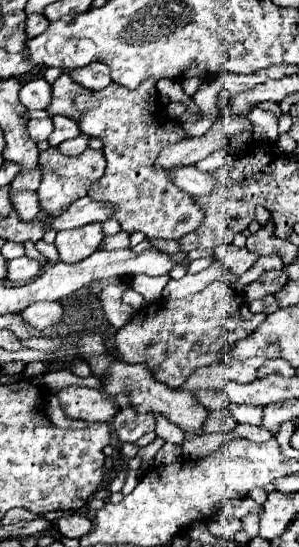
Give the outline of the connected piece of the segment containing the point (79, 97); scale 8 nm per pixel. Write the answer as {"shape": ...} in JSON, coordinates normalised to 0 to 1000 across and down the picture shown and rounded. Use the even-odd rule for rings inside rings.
{"shape":[[[207,135],[174,154],[174,183],[154,197],[167,212],[207,208],[247,219],[268,238],[294,249],[341,249],[348,285],[355,285],[355,314],[328,336],[294,351],[314,366],[375,369],[388,380],[381,402],[401,406],[408,420],[482,424],[495,435],[609,435],[629,424],[649,424],[682,402],[682,384],[662,369],[595,347],[569,329],[562,307],[528,307],[528,282],[602,256],[635,252],[602,223],[575,223],[548,194],[528,190],[522,154],[482,150],[468,165],[428,165],[388,150],[355,157],[348,165],[294,165],[261,157],[227,135]]]}

